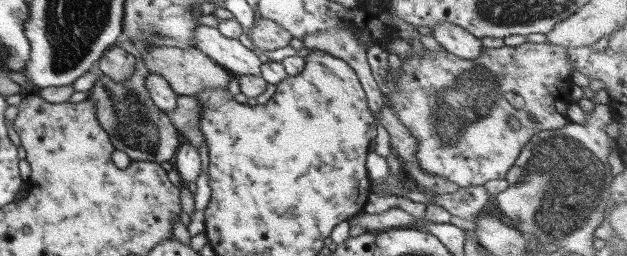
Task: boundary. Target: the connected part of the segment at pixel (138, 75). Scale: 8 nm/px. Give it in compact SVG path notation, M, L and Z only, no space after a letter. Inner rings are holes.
M138 57L136 61L135 72L124 81L112 81L108 75L100 76L100 80L96 82L96 86L88 90L88 99L95 103L97 107L97 118L99 119L100 125L108 132L109 138L115 149L124 151L132 161L161 164L164 163L164 161L172 159L172 157L176 155L183 138L172 125L167 112L159 110L156 105L154 105L149 91L145 86L145 79L148 77L149 69L144 65L143 59L140 59L140 57Z

